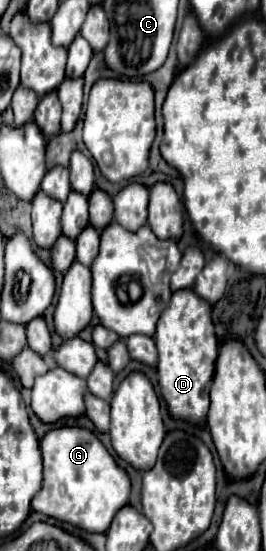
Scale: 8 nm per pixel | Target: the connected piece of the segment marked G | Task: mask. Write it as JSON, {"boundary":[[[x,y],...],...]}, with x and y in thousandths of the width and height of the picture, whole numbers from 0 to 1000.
{"boundary":[[[222,775],[154,797],[162,887],[117,909],[124,927],[267,949],[335,967],[395,967],[432,931],[477,917],[485,866],[387,804],[312,775]]]}

